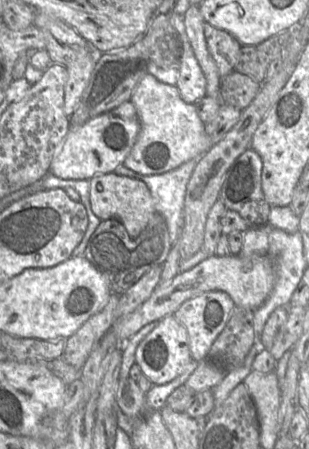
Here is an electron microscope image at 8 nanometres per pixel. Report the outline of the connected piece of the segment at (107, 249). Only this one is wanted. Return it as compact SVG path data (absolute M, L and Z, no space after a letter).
M155 212L146 229L136 239L130 237L127 229L120 220L115 218L101 220L88 241L84 255L108 279L111 292L115 295L121 295L133 286L145 273L156 266L162 265L168 257L170 248L171 242L164 217L160 213Z

